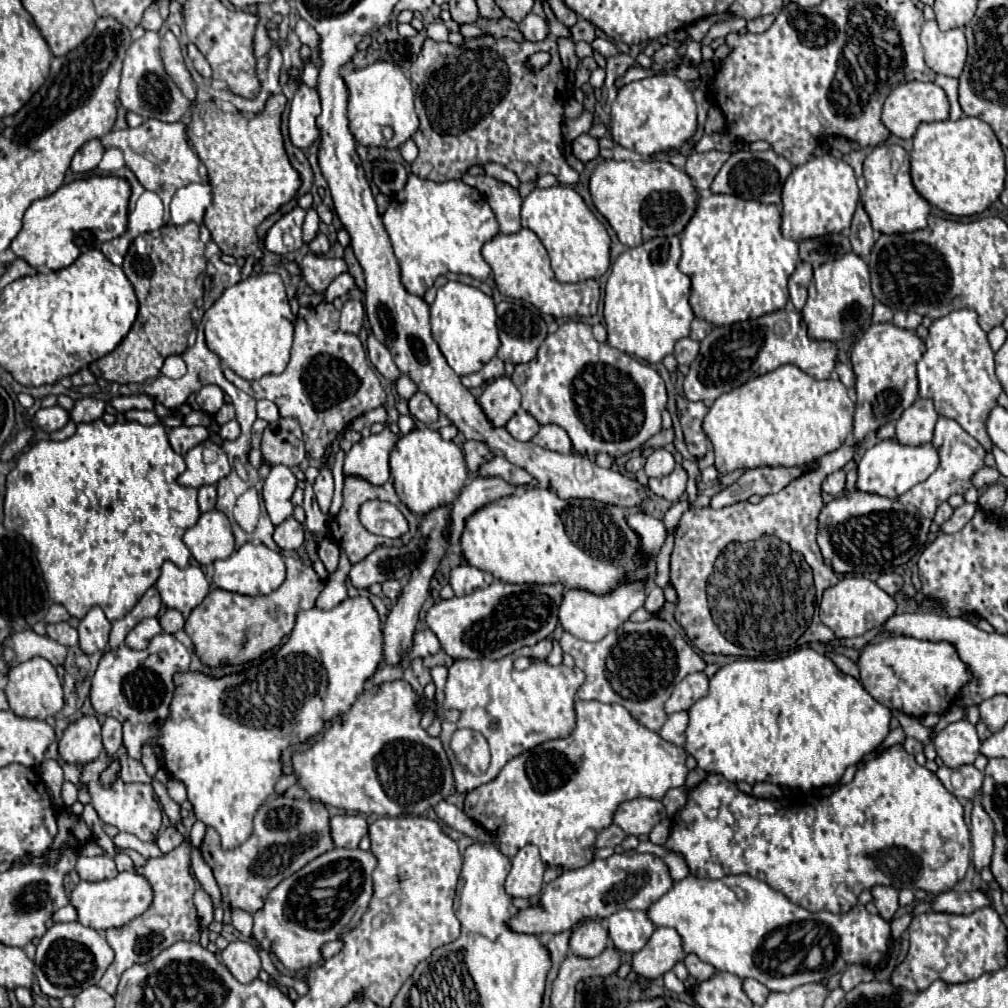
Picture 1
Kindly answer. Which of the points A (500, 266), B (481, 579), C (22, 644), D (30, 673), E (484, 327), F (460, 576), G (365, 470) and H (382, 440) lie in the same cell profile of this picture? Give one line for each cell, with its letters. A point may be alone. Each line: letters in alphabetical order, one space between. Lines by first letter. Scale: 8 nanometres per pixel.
A
B F
C
D
E
G H

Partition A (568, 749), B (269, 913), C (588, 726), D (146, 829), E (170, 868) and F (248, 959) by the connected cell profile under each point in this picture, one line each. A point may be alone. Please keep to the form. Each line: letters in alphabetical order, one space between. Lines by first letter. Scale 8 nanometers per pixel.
A C
B
D
E
F

